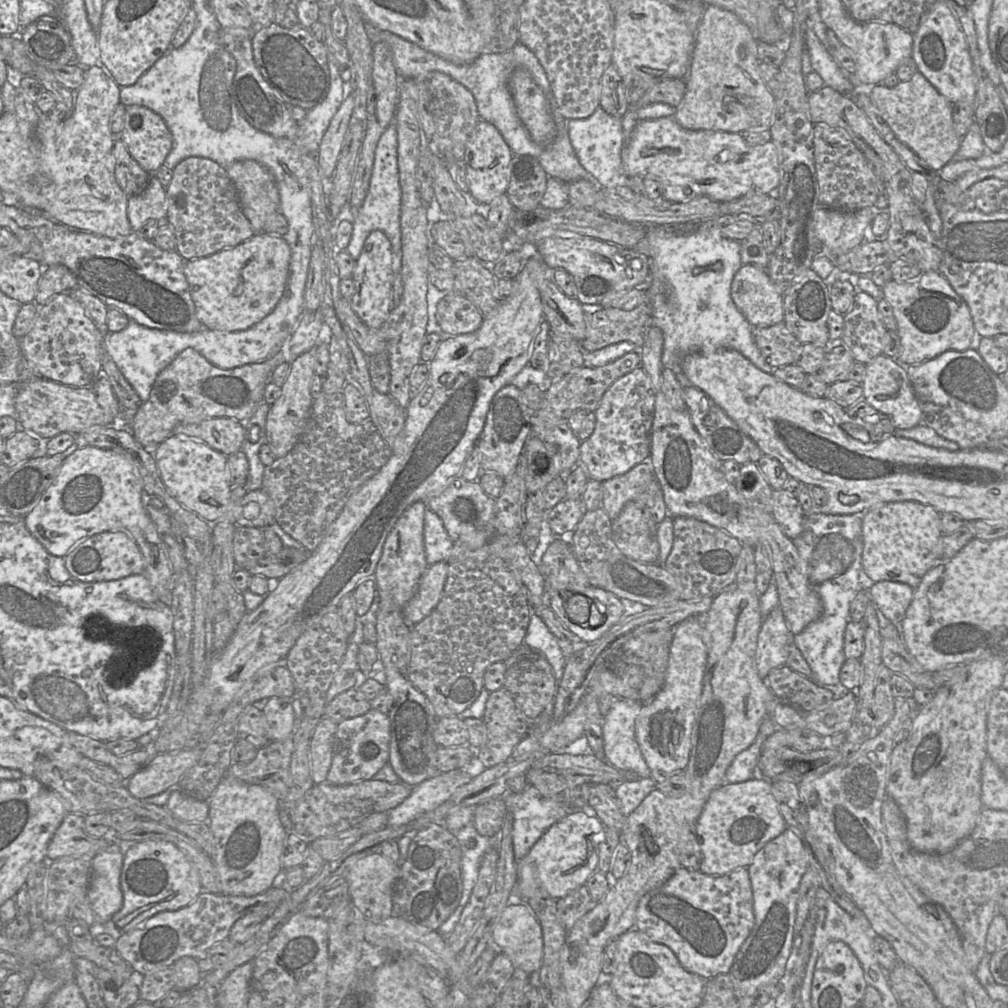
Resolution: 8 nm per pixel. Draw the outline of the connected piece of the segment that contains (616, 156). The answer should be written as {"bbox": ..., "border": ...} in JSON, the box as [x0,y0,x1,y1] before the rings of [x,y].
{"bbox":[567,106,624,188],"border":[[[598,106],[587,118],[567,120],[567,130],[580,164],[601,188],[624,181],[621,171],[621,150],[624,146],[621,117],[609,115]]]}

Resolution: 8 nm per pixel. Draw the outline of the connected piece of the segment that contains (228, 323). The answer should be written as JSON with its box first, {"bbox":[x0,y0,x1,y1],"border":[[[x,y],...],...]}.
{"bbox":[185,232,291,330],"border":[[[256,232],[246,241],[209,256],[185,261],[195,313],[210,330],[245,330],[267,316],[280,300],[286,284],[291,251],[282,236]]]}

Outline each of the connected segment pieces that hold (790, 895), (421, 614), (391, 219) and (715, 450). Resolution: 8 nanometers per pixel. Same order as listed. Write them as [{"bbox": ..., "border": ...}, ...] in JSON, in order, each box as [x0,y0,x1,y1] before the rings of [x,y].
[{"bbox":[729,827,809,996],"border":[[[786,827],[755,854],[747,868],[753,893],[755,924],[729,971],[735,991],[742,996],[755,995],[765,986],[776,986],[784,976],[794,946],[796,905],[802,876],[809,868],[808,852],[798,834]]]},{"bbox":[402,561,447,627],"border":[[[446,561],[437,562],[426,569],[415,595],[402,609],[409,627],[420,622],[436,607],[443,593],[447,571]]]},{"bbox":[345,121,401,272],"border":[[[394,121],[386,128],[381,135],[374,156],[374,164],[367,195],[354,213],[353,230],[350,242],[345,249],[354,260],[357,260],[362,251],[364,242],[373,230],[381,230],[389,238],[392,245],[393,256],[397,261],[396,272],[400,272],[401,254],[401,187],[399,182],[399,170],[397,160],[397,129]]]},{"bbox":[683,386,763,465],"border":[[[689,386],[683,388],[683,398],[695,429],[717,459],[733,460],[740,465],[758,462],[763,455],[761,449],[707,394],[694,386]]]}]

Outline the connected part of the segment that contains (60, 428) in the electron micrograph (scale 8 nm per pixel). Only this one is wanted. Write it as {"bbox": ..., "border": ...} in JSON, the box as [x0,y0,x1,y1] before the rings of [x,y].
{"bbox":[15,377,114,440],"border":[[[43,377],[25,382],[15,398],[18,423],[22,429],[41,440],[70,432],[74,435],[94,425],[112,425],[114,417],[98,404],[95,392],[89,387],[72,387]]]}

